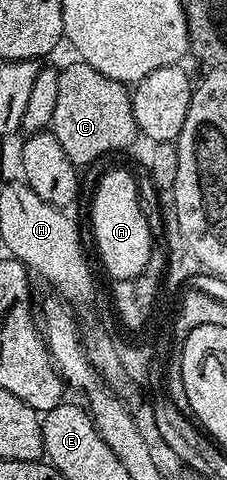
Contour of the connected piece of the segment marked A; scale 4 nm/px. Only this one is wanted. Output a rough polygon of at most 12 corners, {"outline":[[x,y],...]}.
{"outline":[[117,170],[93,194],[93,238],[110,279],[150,269],[137,182]]}

